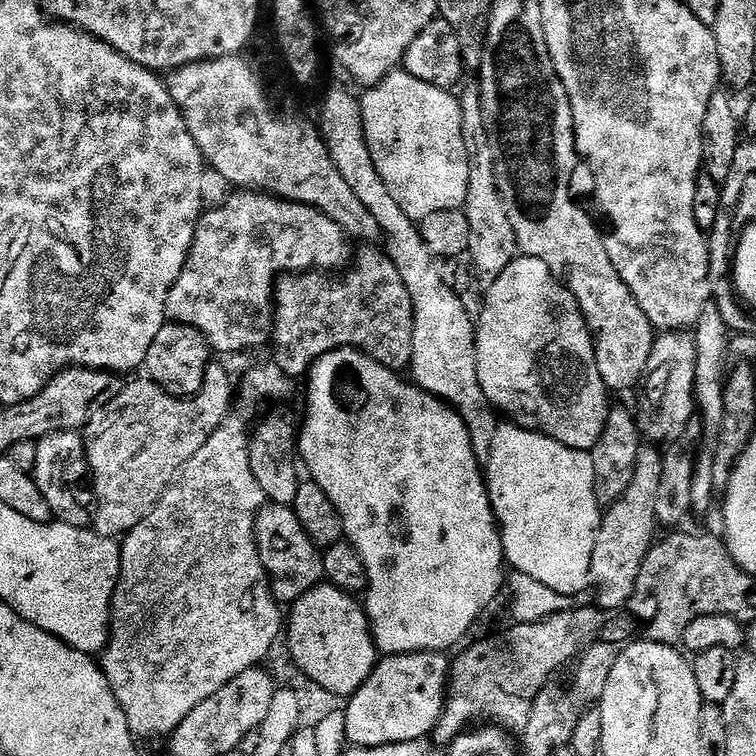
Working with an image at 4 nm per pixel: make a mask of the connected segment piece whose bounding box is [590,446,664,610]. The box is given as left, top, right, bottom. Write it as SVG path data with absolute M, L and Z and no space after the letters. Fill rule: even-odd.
M656 446L641 447L638 462L634 466L634 478L626 486L626 494L610 505L603 513L600 529L594 542L594 558L590 562L591 591L596 591L595 607L602 609L620 608L634 594L642 562L657 539L658 490L662 486L661 449Z

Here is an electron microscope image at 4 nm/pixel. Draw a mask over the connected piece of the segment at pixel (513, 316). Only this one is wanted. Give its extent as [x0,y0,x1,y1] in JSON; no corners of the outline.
[476,254,610,452]

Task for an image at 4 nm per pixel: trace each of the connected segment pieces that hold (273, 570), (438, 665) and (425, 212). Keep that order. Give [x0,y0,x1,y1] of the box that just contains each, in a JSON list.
[[256,503,324,606],[343,652,450,748],[359,70,470,222]]

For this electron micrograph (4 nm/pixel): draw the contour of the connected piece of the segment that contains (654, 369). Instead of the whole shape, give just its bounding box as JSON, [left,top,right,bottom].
[634,332,698,446]

